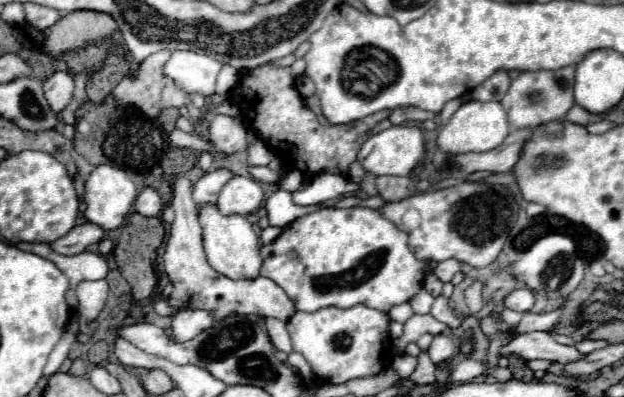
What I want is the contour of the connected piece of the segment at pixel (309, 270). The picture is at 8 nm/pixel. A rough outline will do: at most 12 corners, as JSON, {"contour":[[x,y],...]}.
{"contour":[[321,209],[263,245],[297,311],[387,313],[423,287],[407,235]]}

